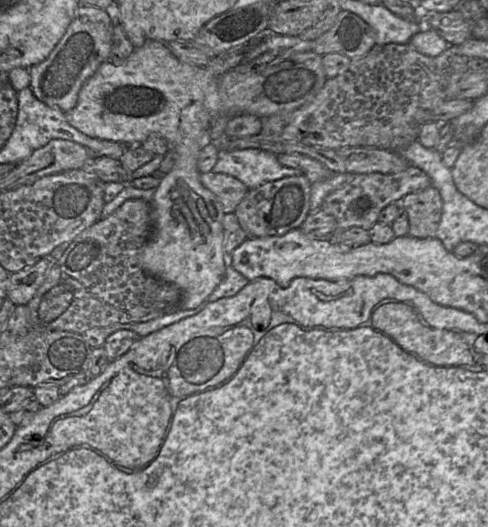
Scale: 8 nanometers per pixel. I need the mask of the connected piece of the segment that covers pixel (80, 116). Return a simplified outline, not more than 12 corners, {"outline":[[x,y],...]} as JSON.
{"outline":[[147,40],[65,113],[89,137],[176,153],[150,203],[149,275],[197,308],[226,272],[200,152],[218,77]]}

